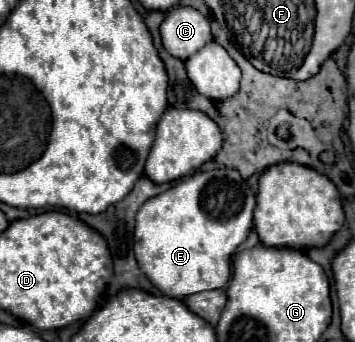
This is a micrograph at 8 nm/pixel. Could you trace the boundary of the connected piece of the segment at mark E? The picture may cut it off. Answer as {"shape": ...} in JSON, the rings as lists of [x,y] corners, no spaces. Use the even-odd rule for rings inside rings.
{"shape":[[[212,169],[198,171],[182,177],[172,189],[148,199],[136,213],[134,229],[134,255],[140,271],[168,297],[184,299],[192,293],[222,289],[230,279],[230,259],[238,245],[242,245],[252,229],[252,211],[256,207],[256,197],[252,197],[250,185],[240,177],[236,169]]]}

